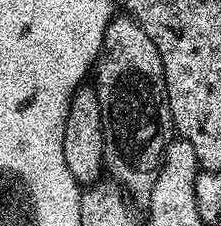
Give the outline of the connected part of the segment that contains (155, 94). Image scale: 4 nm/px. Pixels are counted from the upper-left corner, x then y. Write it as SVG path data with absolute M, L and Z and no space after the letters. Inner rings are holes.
M115 16L108 24L102 53L98 55L96 63L97 74L105 169L135 203L149 203L166 149L174 141L176 131L166 99L160 52L156 52L156 44L148 40L148 32L144 32L134 18Z

